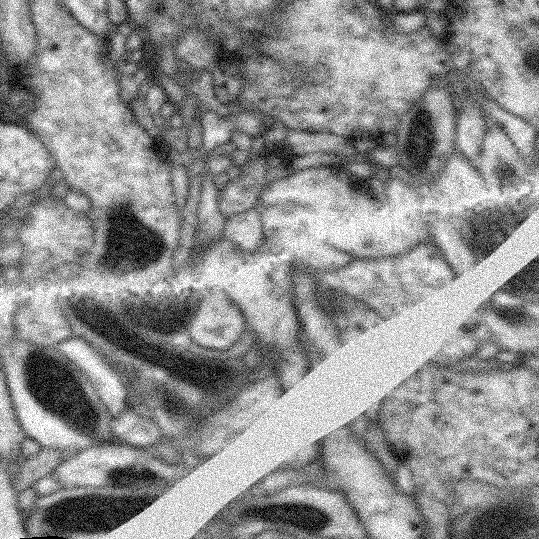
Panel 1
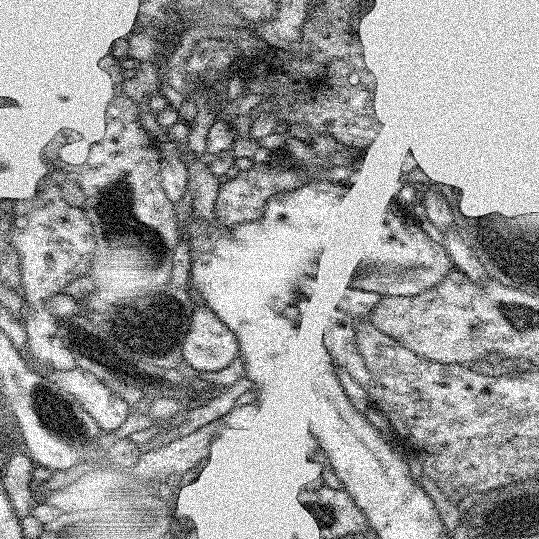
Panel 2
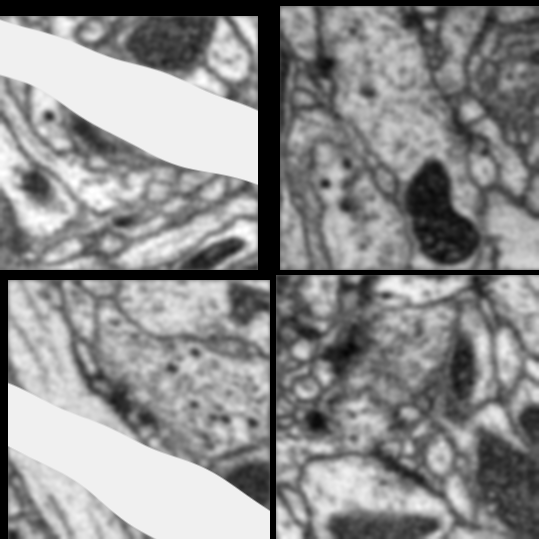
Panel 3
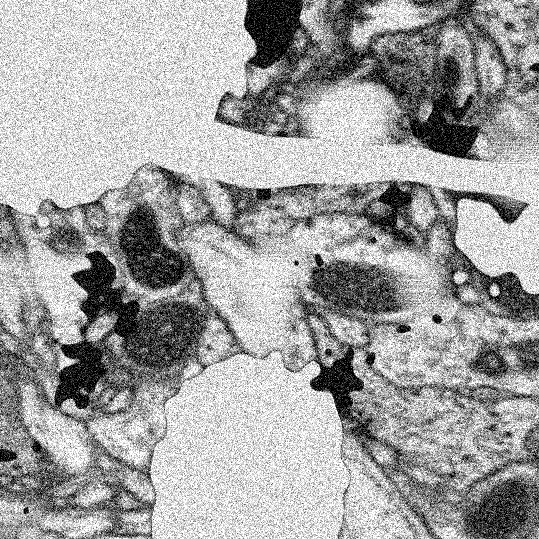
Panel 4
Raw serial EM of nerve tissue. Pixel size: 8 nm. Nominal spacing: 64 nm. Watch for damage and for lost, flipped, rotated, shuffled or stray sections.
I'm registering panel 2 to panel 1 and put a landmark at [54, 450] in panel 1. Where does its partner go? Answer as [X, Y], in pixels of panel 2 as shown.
[58, 477]

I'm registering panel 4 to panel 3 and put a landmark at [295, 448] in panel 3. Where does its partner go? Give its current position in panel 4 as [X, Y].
[277, 216]

